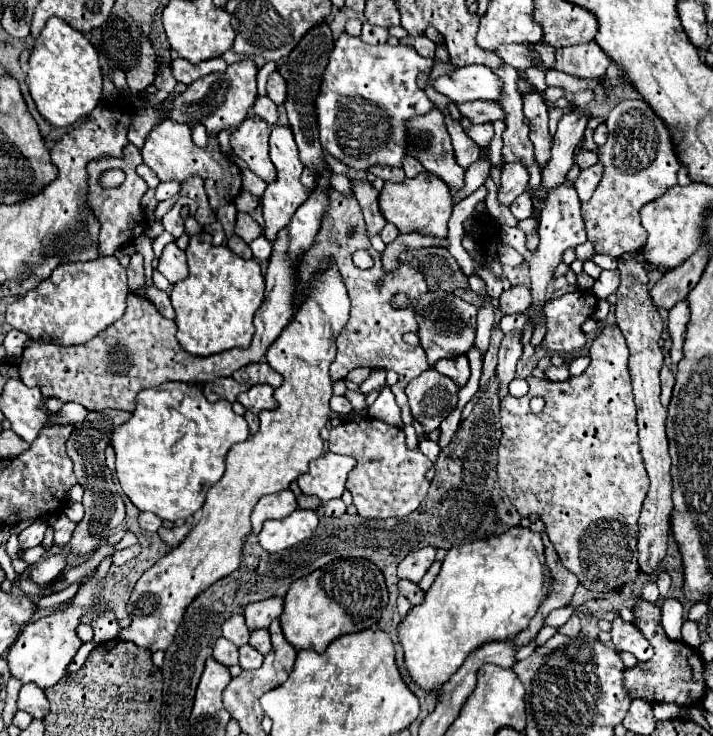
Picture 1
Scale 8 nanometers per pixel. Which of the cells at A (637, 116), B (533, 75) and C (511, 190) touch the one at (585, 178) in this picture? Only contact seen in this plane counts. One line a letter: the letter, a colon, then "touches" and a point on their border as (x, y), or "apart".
A: touches (598, 182)
B: apart
C: apart

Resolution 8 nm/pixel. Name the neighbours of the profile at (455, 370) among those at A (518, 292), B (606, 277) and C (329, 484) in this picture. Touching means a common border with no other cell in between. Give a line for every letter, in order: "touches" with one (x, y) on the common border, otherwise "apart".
A: apart
B: apart
C: apart

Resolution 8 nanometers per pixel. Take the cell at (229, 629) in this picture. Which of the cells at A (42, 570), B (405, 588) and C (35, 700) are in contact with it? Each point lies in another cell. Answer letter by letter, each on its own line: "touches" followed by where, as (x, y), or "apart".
A: apart
B: apart
C: apart

